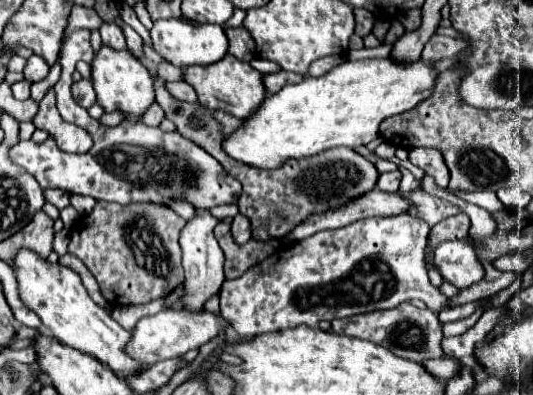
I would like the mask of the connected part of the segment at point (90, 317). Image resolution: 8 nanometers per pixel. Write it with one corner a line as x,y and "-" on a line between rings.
22,250
16,256
16,278
18,278
22,302
38,314
38,318
42,320
48,334
52,334
52,338
56,338
64,346
90,354
120,378
140,374
142,370
148,368
146,364
140,364
138,360
126,354
126,344
130,342
132,332
124,330
104,308
100,308
88,296
76,272
72,272
62,264
52,266
48,264
48,260
34,256
34,252

